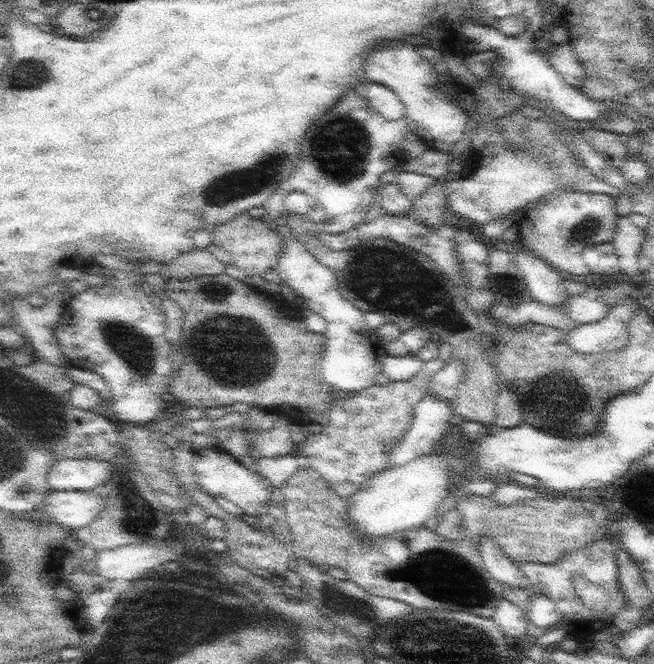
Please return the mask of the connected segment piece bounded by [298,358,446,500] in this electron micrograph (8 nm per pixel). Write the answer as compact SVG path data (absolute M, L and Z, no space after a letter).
M440 358L426 362L419 374L408 381L372 384L355 394L353 398L338 399L330 409L330 422L322 432L308 433L299 448L330 488L340 498L349 498L368 481L368 478L387 469L388 459L394 446L408 432L417 405L428 394L430 380L445 366Z

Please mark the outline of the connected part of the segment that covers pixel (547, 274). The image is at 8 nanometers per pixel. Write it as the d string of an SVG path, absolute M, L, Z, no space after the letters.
M528 247L516 252L514 258L525 275L532 298L550 306L562 305L570 299L560 270L546 259L534 255Z

